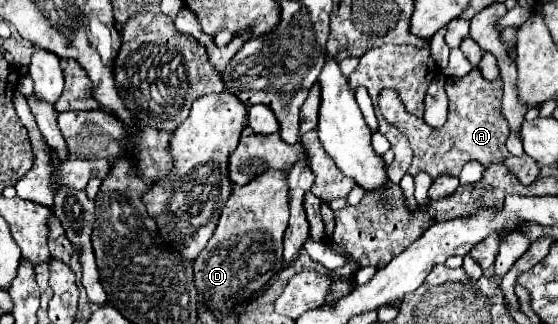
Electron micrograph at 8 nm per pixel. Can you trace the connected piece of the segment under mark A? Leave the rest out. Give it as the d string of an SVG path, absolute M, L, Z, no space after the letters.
M470 70L468 74L464 74L460 78L448 78L446 84L470 84L470 96L468 96L468 92L462 92L456 86L448 86L446 92L448 92L448 100L450 100L450 110L448 110L448 122L442 128L428 128L428 124L424 122L423 118L406 112L394 90L382 90L382 94L380 94L380 100L378 100L380 112L384 114L384 118L390 124L394 124L408 138L408 142L414 150L414 160L408 168L408 174L416 176L420 172L426 172L432 180L436 180L442 174L458 176L460 170L464 168L464 164L470 160L480 162L484 168L488 168L490 164L502 162L518 176L518 180L522 184L526 184L526 186L532 184L540 174L540 166L536 164L536 160L526 156L526 172L524 172L524 156L514 158L506 150L510 126L500 112L502 92L504 92L502 78L498 78L494 82L486 82L478 70Z

